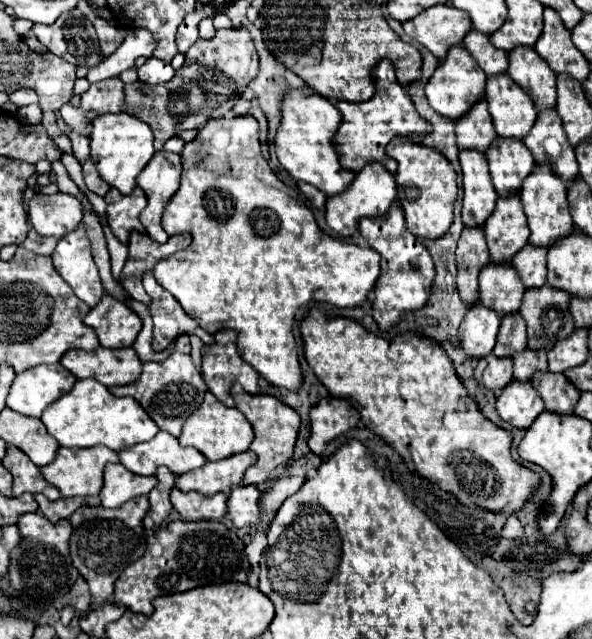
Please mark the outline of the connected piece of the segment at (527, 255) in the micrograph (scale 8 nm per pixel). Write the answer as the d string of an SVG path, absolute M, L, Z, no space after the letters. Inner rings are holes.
M527 243L511 259L511 265L521 275L525 287L541 287L541 285L545 285L545 275L547 275L545 255L547 255L545 247L535 247L535 245Z

